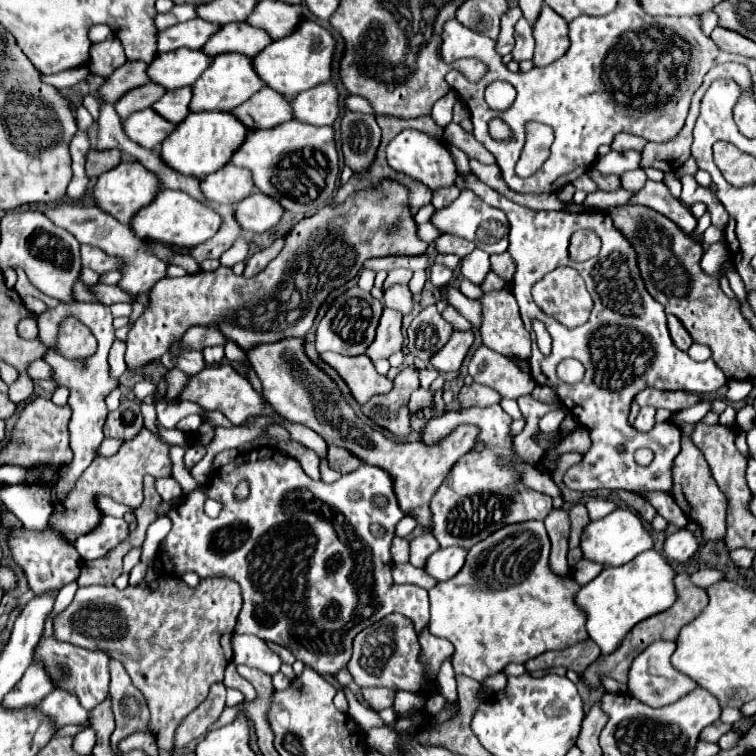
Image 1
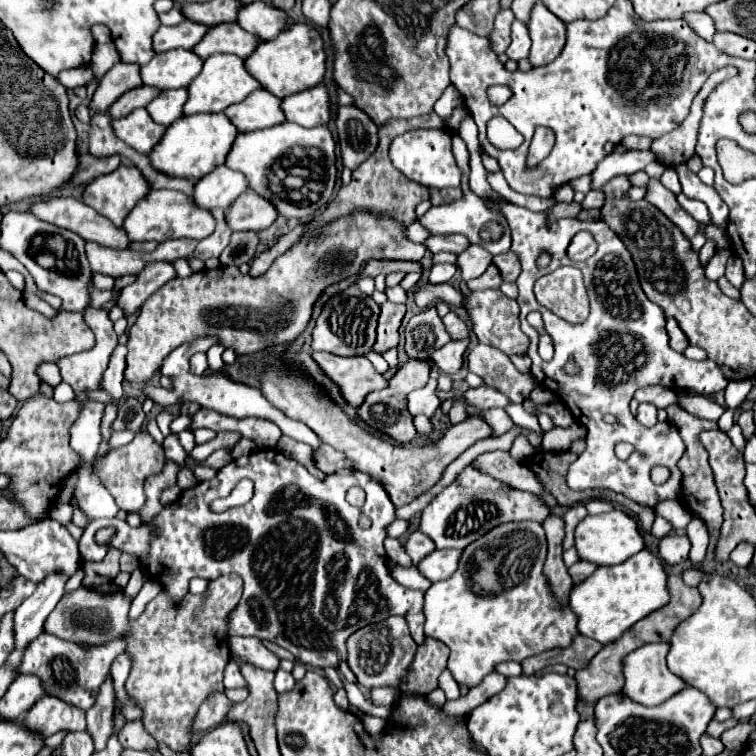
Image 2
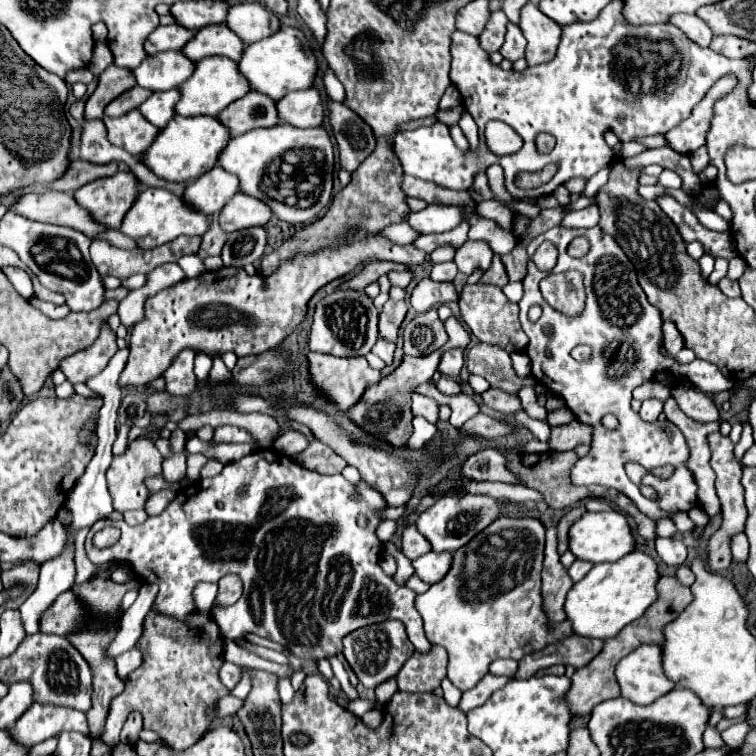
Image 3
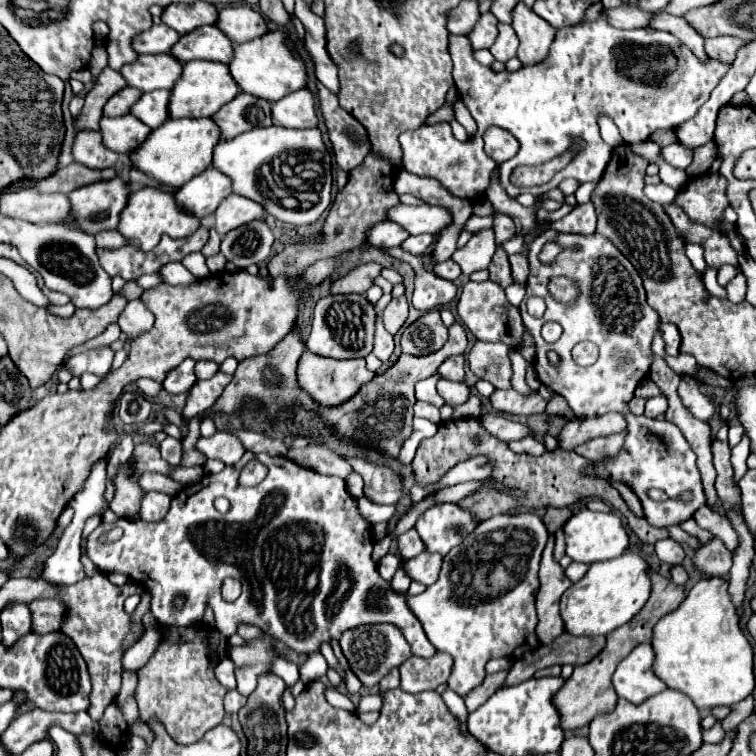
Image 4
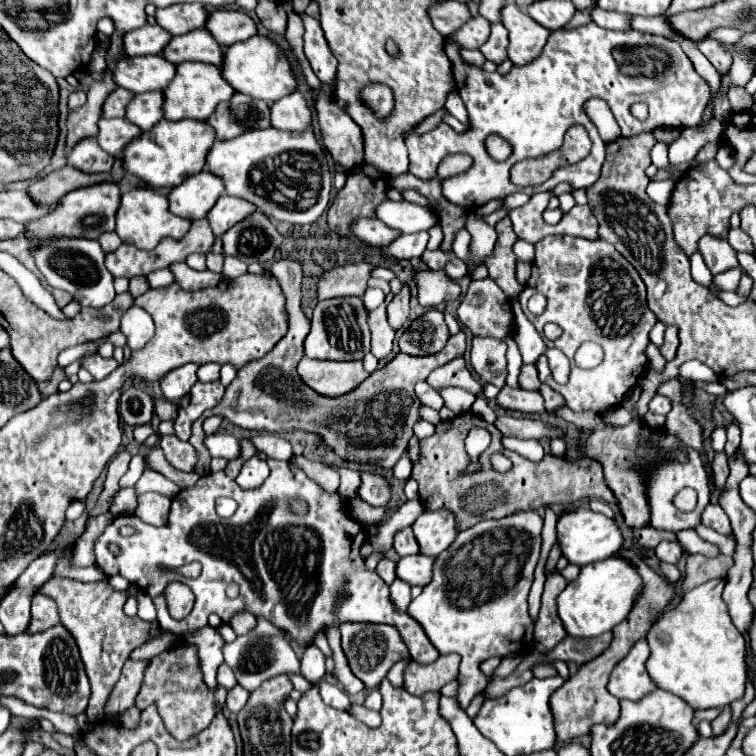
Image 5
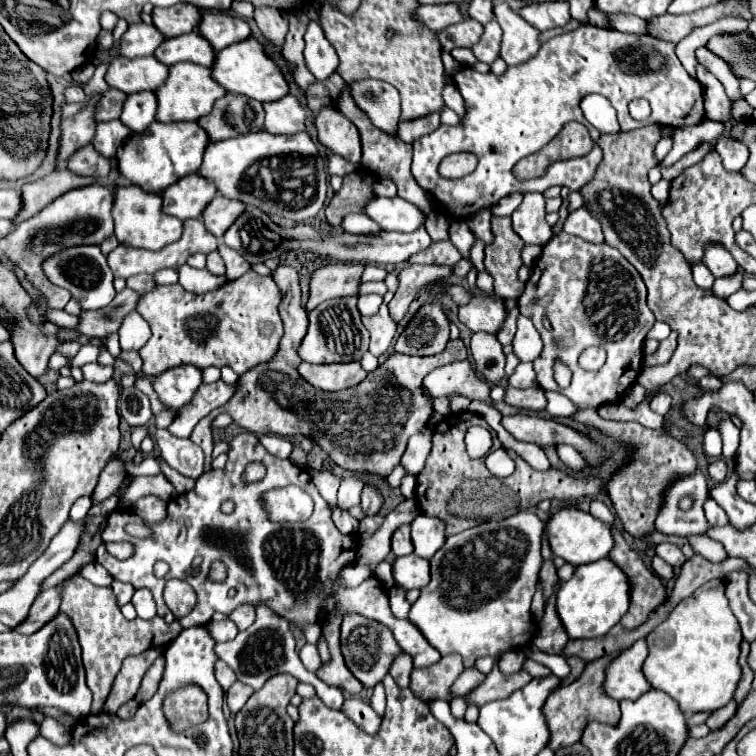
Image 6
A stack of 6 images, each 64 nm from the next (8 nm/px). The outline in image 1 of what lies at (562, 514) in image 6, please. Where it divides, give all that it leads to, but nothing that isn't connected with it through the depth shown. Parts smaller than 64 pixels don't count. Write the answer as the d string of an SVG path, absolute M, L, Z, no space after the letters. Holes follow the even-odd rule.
M618 508L600 520L588 522L588 526L582 530L580 548L582 548L582 554L586 560L598 562L602 566L622 566L622 564L630 562L634 556L638 556L640 552L650 550L652 538L646 532L640 516L636 516L628 508Z

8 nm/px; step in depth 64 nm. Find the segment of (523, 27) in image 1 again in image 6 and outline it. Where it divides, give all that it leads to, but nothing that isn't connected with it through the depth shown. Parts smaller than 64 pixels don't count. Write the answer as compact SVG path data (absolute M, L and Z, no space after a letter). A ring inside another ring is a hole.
M496 20L488 22L484 26L484 34L480 38L480 42L476 46L472 46L472 52L474 56L480 60L480 62L486 62L486 64L492 64L496 58L498 58L498 50L500 50L500 28L496 24Z

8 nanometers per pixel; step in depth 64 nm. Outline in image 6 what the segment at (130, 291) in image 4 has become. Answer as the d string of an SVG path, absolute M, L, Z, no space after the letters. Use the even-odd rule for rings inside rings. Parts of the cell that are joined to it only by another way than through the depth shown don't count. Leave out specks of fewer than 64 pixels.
M139 274L128 278L126 286L143 295L155 287L155 281L152 275Z

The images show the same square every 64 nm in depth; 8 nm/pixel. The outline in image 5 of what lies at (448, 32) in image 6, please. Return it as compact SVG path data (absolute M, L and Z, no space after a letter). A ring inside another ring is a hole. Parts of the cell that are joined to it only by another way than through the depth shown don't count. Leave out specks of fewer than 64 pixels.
M472 16L464 26L460 26L456 32L446 36L446 42L454 42L460 48L476 50L480 48L480 44L484 44L488 32L490 32L490 22L484 20L482 16Z

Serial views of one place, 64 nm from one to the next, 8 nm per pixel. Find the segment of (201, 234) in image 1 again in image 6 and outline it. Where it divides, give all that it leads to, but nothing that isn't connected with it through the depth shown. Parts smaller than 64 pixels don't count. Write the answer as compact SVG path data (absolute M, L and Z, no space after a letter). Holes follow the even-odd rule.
M124 186L116 190L114 204L112 204L112 218L114 218L114 236L120 244L144 248L144 250L160 250L166 244L172 244L180 238L182 220L168 216L162 212L162 196L148 194L136 186Z

